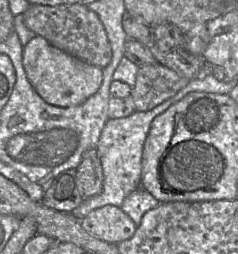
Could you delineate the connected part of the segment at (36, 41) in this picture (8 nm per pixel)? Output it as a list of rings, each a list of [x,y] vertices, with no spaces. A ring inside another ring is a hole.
[[[37,35],[23,47],[23,67],[38,95],[54,106],[70,107],[81,104],[93,95],[102,83],[101,68],[61,51]]]

